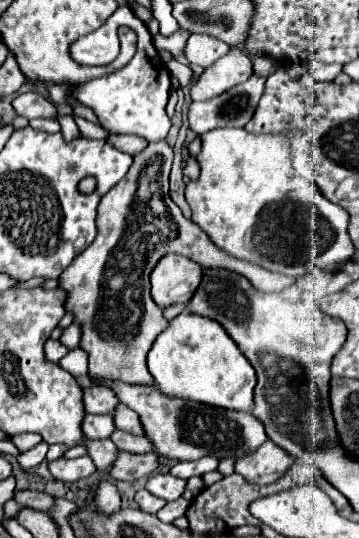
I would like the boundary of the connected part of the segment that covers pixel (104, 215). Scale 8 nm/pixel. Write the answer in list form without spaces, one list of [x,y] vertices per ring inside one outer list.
[[[152,141],[144,151],[140,151],[134,157],[134,163],[128,171],[128,175],[104,195],[100,201],[100,215],[96,219],[98,225],[98,239],[84,249],[60,275],[60,287],[68,291],[68,311],[76,313],[76,321],[82,323],[82,341],[80,347],[88,353],[88,373],[90,377],[98,379],[120,379],[124,383],[154,383],[148,367],[146,367],[146,355],[154,343],[154,339],[160,335],[160,331],[168,325],[166,317],[162,315],[162,307],[154,303],[150,297],[150,271],[160,261],[160,255],[166,255],[168,251],[176,251],[178,255],[188,255],[190,259],[196,259],[202,267],[220,267],[234,271],[238,275],[244,275],[252,281],[254,287],[258,287],[264,293],[278,293],[284,287],[292,285],[294,279],[266,271],[258,265],[252,265],[248,261],[240,261],[220,247],[216,247],[210,237],[192,221],[184,219],[178,205],[170,199],[168,193],[168,175],[172,167],[172,147],[166,141]]]

